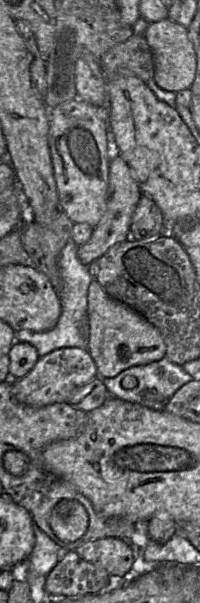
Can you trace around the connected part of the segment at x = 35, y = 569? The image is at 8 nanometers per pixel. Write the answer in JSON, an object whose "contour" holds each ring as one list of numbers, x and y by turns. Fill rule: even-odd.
{"contour":[[34,522,36,542,29,558,21,563,28,565,30,576,47,576,62,556,71,550,65,550,55,543]]}

